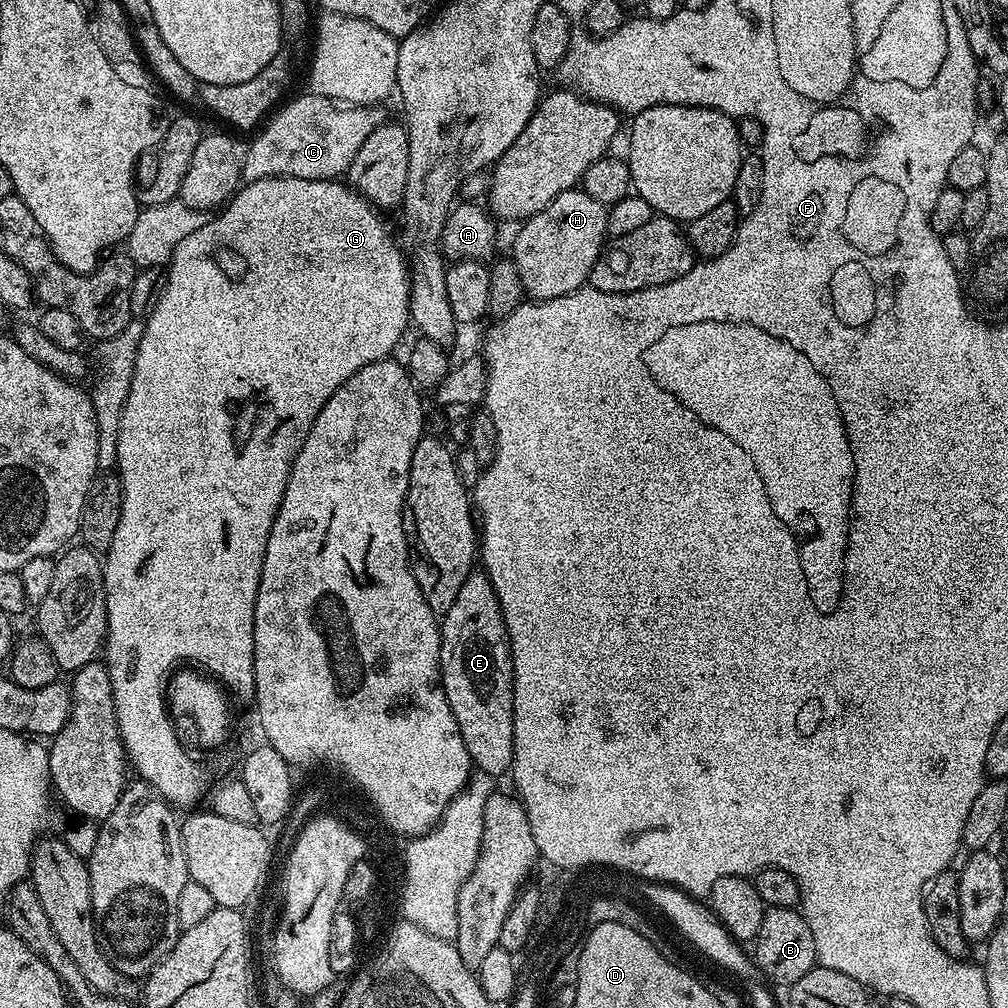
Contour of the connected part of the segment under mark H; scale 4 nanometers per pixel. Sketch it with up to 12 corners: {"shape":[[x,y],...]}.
{"shape":[[575,187],[529,216],[510,259],[536,302],[588,284],[608,208]]}

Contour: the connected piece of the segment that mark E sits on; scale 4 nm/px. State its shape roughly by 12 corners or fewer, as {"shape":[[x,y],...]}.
{"shape":[[483,570],[439,621],[440,681],[479,771],[514,754],[512,647]]}

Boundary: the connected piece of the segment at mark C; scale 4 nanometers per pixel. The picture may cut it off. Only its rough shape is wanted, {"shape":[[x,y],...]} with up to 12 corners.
{"shape":[[307,95],[242,156],[245,181],[343,177],[383,107]]}

